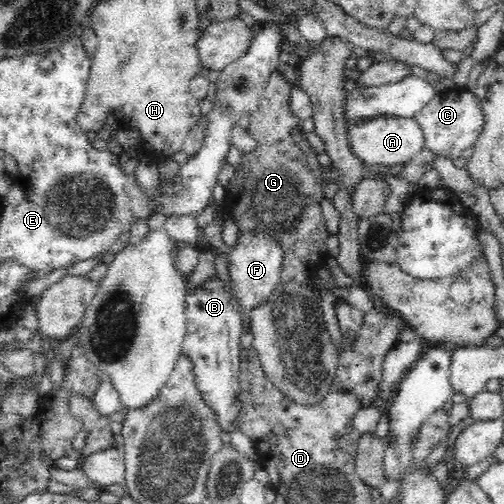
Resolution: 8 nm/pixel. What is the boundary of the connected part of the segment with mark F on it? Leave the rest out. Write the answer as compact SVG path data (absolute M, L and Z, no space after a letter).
M254 231L240 233L236 245L227 256L231 292L243 311L251 311L265 301L281 280L284 251L276 239Z

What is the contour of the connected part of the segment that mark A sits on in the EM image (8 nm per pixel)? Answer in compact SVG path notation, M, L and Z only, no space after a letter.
M390 115L360 119L348 125L348 145L365 166L406 164L412 156L424 149L424 133L414 117L404 118Z

